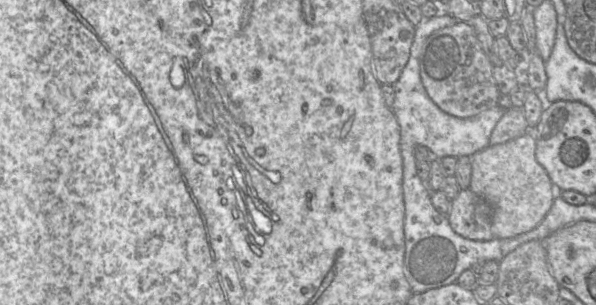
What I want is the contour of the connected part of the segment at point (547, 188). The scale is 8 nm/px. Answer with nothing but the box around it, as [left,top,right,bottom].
[470,134,559,239]

